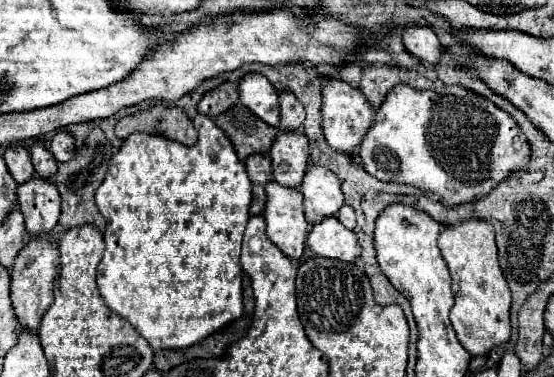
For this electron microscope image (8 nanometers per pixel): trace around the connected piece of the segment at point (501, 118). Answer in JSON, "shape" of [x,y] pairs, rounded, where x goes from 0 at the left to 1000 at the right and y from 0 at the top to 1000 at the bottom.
{"shape":[[[717,225],[681,289],[677,326],[648,385],[648,416],[655,422],[659,454],[684,480],[742,491],[792,517],[803,549],[825,549],[883,517],[886,501],[915,480],[919,459],[948,448],[958,422],[958,385],[919,300],[839,231],[818,225],[796,241],[753,241],[735,225]]]}

